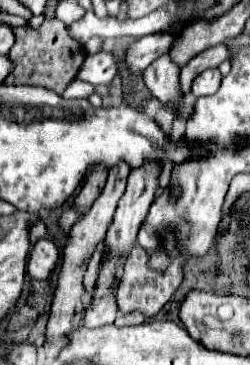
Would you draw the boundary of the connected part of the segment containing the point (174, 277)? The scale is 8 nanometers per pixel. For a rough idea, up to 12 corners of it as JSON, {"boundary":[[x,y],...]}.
{"boundary":[[134,247],[116,303],[122,313],[154,317],[182,283],[180,257],[168,271],[148,269]]}

